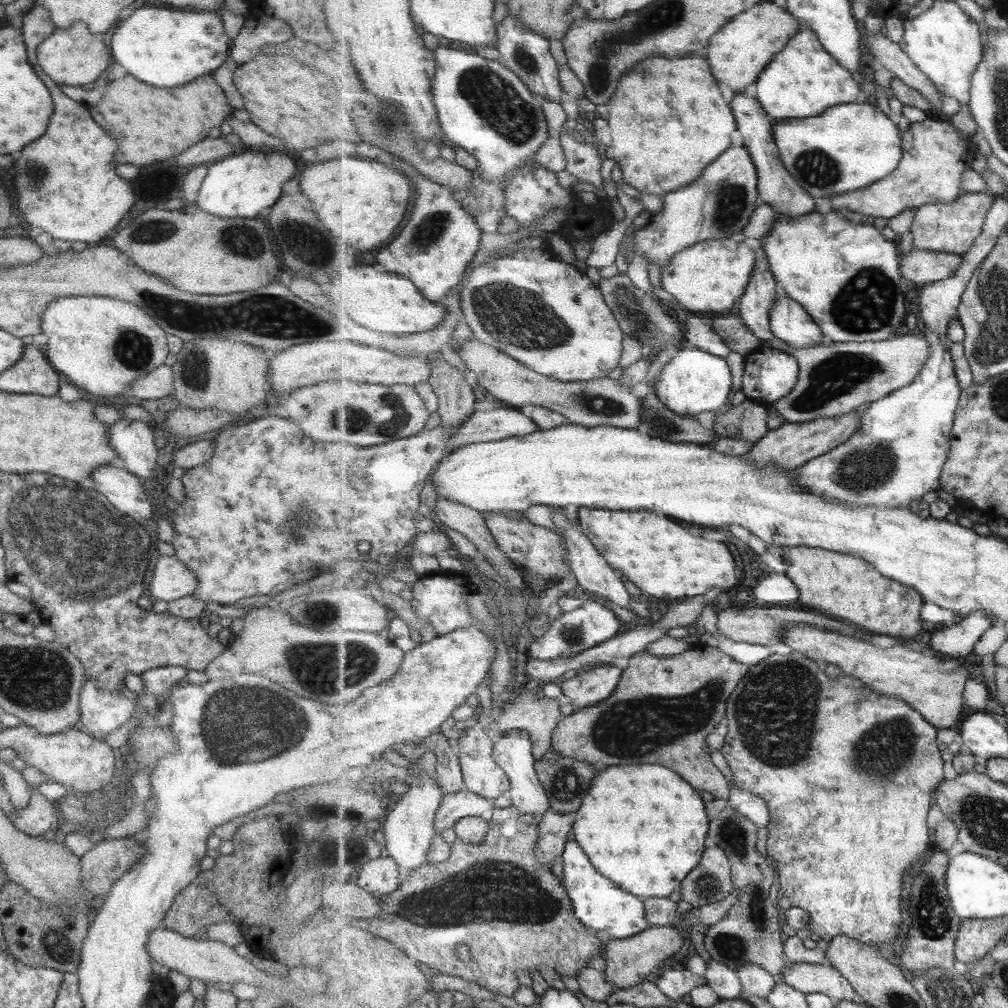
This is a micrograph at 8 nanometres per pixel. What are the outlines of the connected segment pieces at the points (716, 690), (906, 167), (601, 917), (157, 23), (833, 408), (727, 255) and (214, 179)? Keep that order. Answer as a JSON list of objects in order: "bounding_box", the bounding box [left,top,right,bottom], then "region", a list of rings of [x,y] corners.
[{"bounding_box":[552,643,751,800],"region":[[[704,643],[696,644],[691,650],[678,654],[677,656],[661,656],[651,654],[645,650],[634,654],[630,658],[630,665],[624,670],[622,674],[621,682],[617,688],[617,692],[613,693],[607,700],[601,702],[597,706],[587,707],[583,709],[575,709],[573,713],[567,716],[562,716],[558,725],[552,731],[552,749],[557,751],[559,756],[567,757],[569,759],[577,759],[577,761],[585,761],[593,766],[599,764],[601,770],[605,770],[607,766],[623,766],[623,764],[661,764],[661,766],[667,766],[671,770],[675,770],[677,774],[680,774],[687,782],[692,783],[697,792],[703,790],[710,792],[716,798],[724,798],[730,800],[731,791],[728,778],[722,773],[722,770],[713,764],[712,752],[708,747],[708,736],[715,733],[717,726],[727,718],[728,715],[728,702],[732,697],[732,694],[737,688],[737,684],[745,678],[745,674],[751,670],[751,666],[748,664],[740,663],[732,656],[729,656],[726,652],[723,652],[718,646],[711,647]]]},{"bounding_box":[831,118,974,218],"region":[[[926,118],[915,122],[902,134],[903,158],[897,170],[864,189],[831,196],[833,210],[853,211],[866,218],[895,218],[903,210],[916,210],[927,204],[955,202],[963,193],[963,174],[971,169],[974,150],[950,122]]]},{"bounding_box":[562,840,648,940],"region":[[[576,840],[567,841],[562,864],[564,886],[572,898],[576,915],[585,926],[606,931],[612,940],[627,939],[648,929],[644,900],[618,887],[612,879],[601,874],[589,862],[589,856]]]},{"bounding_box":[111,6,231,88],"region":[[[145,6],[133,10],[111,36],[111,56],[115,62],[119,62],[127,74],[157,88],[181,86],[212,73],[230,56],[231,46],[223,32],[219,11],[177,12]]]},{"bounding_box":[768,329,932,423],"region":[[[922,329],[891,340],[831,342],[827,346],[817,344],[809,348],[795,348],[792,355],[800,364],[798,385],[789,396],[769,405],[768,410],[774,408],[789,423],[849,414],[912,385],[931,353],[932,346]]]},{"bounding_box":[660,238,757,315],"region":[[[729,238],[698,242],[695,246],[690,246],[676,254],[667,267],[660,269],[661,286],[663,290],[677,299],[678,305],[682,306],[685,312],[717,312],[725,315],[735,306],[735,302],[744,296],[751,284],[756,270],[757,255],[757,250],[751,250],[747,244]]]},{"bounding_box":[195,147,295,218],"region":[[[261,147],[249,148],[242,153],[220,158],[207,167],[200,184],[195,207],[219,218],[255,218],[257,212],[267,210],[283,194],[287,180],[291,180],[295,164],[283,152]]]}]

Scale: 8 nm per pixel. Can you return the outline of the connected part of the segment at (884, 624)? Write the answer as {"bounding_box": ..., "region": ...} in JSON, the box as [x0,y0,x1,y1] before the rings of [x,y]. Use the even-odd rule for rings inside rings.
{"bounding_box":[782,545,925,640],"region":[[[805,545],[785,547],[782,552],[789,564],[787,576],[799,586],[803,606],[827,616],[847,618],[875,634],[895,639],[915,640],[923,630],[921,608],[925,602],[921,594],[902,582],[885,578],[865,558]]]}

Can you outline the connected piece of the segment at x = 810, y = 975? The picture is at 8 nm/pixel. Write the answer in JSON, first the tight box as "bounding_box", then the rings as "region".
{"bounding_box":[783,964,860,1006],"region":[[[793,964],[783,978],[785,984],[806,995],[821,993],[830,996],[836,1006],[841,1001],[853,1002],[860,995],[839,970],[823,964]]]}

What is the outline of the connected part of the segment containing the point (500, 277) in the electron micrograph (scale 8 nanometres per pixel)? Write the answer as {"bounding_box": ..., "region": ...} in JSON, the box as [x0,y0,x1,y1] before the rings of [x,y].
{"bounding_box":[461,249,624,382],"region":[[[543,249],[520,250],[513,257],[501,257],[473,269],[461,283],[461,312],[473,336],[496,346],[539,374],[563,382],[592,381],[605,378],[619,366],[624,331],[604,299],[600,287],[585,275],[578,264],[553,260]]]}

